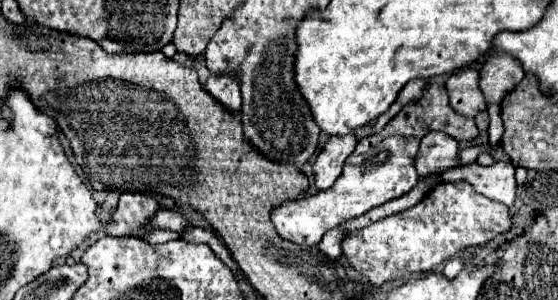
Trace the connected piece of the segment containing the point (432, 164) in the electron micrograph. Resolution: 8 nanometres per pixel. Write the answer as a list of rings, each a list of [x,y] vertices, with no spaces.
[[[428,132],[418,148],[414,158],[414,168],[420,176],[428,172],[442,172],[446,168],[458,166],[458,144],[454,138],[442,132]]]

